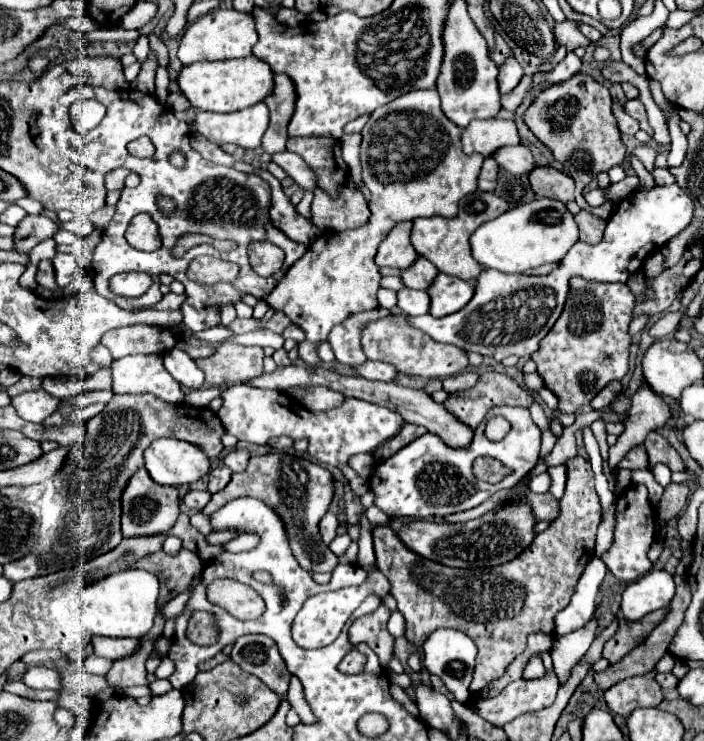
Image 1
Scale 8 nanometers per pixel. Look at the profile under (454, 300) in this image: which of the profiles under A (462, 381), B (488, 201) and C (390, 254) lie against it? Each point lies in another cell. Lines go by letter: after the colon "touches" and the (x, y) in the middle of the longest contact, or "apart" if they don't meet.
A: apart
B: touches (456, 276)
C: apart

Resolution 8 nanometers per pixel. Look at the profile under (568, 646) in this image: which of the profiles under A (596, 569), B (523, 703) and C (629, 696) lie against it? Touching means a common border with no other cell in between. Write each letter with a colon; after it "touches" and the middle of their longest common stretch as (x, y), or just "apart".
A: touches (582, 625)
B: touches (556, 676)
C: apart

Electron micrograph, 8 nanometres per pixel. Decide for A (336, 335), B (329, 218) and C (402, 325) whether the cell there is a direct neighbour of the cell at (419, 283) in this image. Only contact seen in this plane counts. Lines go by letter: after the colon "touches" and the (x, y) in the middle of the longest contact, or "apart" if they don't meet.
A: apart
B: apart
C: apart

